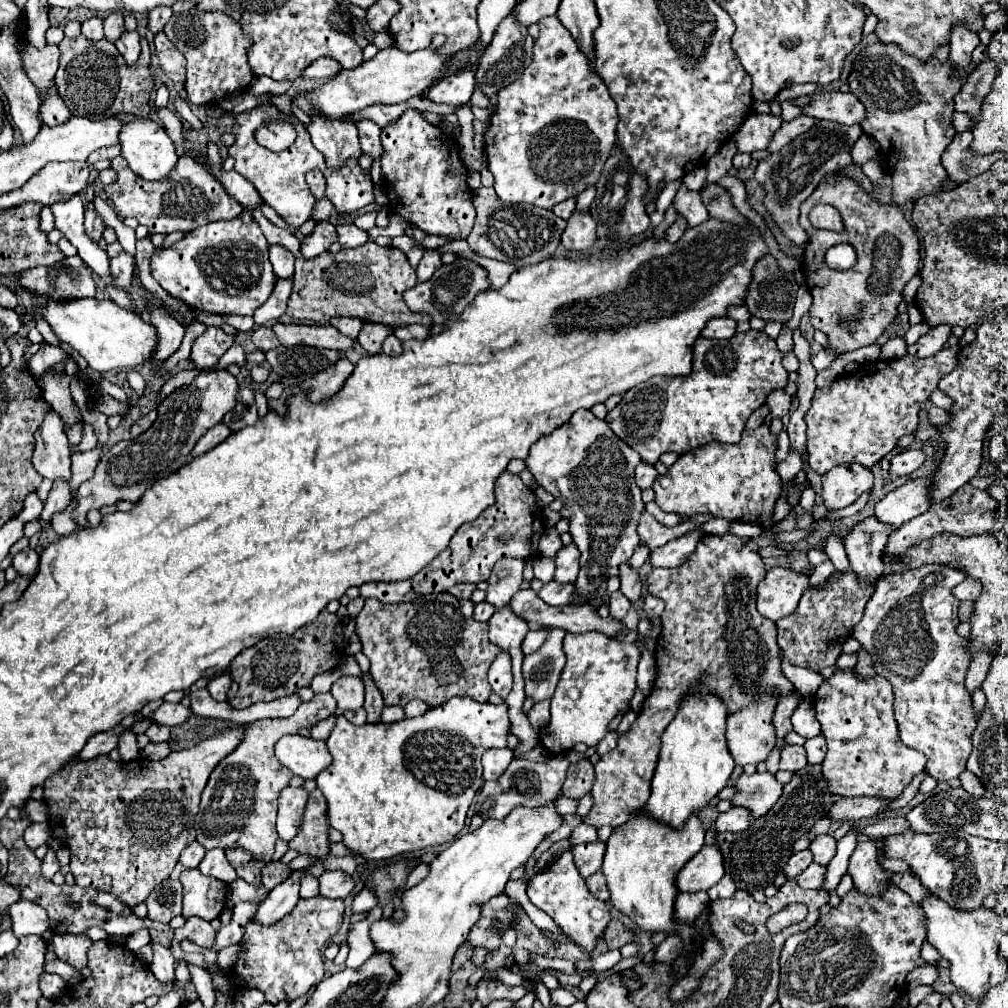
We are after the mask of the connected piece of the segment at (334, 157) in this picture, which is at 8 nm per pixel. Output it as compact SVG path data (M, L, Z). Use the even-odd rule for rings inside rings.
M312 117L308 133L318 151L324 153L330 169L340 169L348 159L360 159L362 149L358 141L358 129L350 121Z

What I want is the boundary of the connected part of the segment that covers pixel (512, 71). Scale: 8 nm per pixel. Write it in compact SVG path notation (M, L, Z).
M508 15L506 19L502 19L502 23L498 25L498 29L494 33L492 43L486 47L484 55L480 57L480 65L476 69L476 83L482 89L482 93L492 97L500 89L514 83L518 77L522 77L526 65L530 65L532 49L534 49L534 39L528 35L526 27L520 25L514 19L514 15Z

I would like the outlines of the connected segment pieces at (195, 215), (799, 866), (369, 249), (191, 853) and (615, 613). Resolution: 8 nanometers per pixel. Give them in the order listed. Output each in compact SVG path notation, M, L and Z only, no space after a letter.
M184 155L178 159L174 167L174 175L164 181L144 181L136 173L132 173L126 165L124 157L112 159L112 169L118 173L118 179L112 185L106 185L104 191L112 201L114 209L120 217L134 217L140 225L146 225L150 233L172 233L172 231L192 231L194 227L206 225L210 221L232 219L242 213L242 205L234 201L222 189L218 179L198 161Z
M806 849L806 851L798 851L798 853L794 853L794 855L788 859L786 869L784 869L784 875L786 875L788 879L794 879L794 877L798 877L798 873L802 873L810 863L812 863L812 853L810 853L808 849Z
M246 209L262 227L262 233L270 243L284 245L296 255L296 271L292 295L288 301L288 315L292 319L310 321L312 325L328 325L334 317L356 317L364 323L380 323L390 329L422 323L430 325L428 315L410 313L402 301L402 293L412 289L416 281L416 271L410 267L406 255L396 247L378 247L374 241L368 241L354 249L340 249L334 253L322 253L314 259L302 259L298 253L298 241L286 229L276 227L270 219L262 215L262 209Z
M190 843L184 851L182 851L182 857L180 857L180 863L186 867L186 869L192 869L192 867L198 867L202 857L204 857L206 849L200 845L200 843Z
M614 591L612 595L610 595L610 615L614 617L614 619L622 619L626 613L628 613L628 609L630 609L630 601L628 601L628 597L622 593L622 591Z

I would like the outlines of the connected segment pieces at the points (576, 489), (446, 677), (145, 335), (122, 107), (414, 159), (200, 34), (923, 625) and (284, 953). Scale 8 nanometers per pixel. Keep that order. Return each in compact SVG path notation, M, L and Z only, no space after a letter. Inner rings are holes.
M578 409L566 425L540 437L526 459L526 469L538 485L562 501L560 515L568 519L572 541L582 553L576 589L586 599L592 597L592 591L600 589L608 569L628 563L640 545L636 527L640 513L644 513L644 501L634 479L638 463L640 455L588 409Z
M434 593L430 597L418 597L408 603L384 605L378 599L366 599L364 609L356 617L356 633L362 643L362 653L370 659L370 673L384 695L386 705L406 705L412 699L422 699L426 705L436 707L450 697L470 697L474 701L488 701L492 687L488 683L488 669L498 657L500 649L488 639L486 623L480 623L472 615L474 603L468 599L456 599L450 593Z
M84 297L78 301L40 301L38 315L48 321L52 331L60 341L74 347L98 373L112 369L132 369L136 365L146 363L152 357L156 347L156 329L154 325L126 309L120 309L108 299Z
M84 35L76 39L62 39L58 45L62 51L60 67L56 73L58 93L76 117L90 117L90 119L106 119L112 115L136 115L148 117L150 113L150 91L154 87L154 79L150 75L151 52L148 41L142 38L141 53L138 61L128 67L118 53L116 45L108 43L106 39L90 41Z
M406 109L396 121L382 129L382 177L386 183L386 195L390 209L404 217L408 223L434 235L452 235L452 239L466 239L474 227L476 211L472 205L472 189L466 183L468 169L460 159L460 145L456 141L444 141L440 127L430 125L418 109Z
M184 13L174 15L166 27L166 37L174 43L174 47L186 57L186 93L188 101L194 105L214 103L228 93L246 91L252 73L246 61L246 51L252 41L242 33L240 25L232 21L224 13Z
M928 563L900 575L882 577L866 605L864 619L852 631L854 639L858 639L872 655L874 671L886 677L894 689L894 715L898 721L902 743L922 751L928 757L926 773L932 775L936 781L950 781L960 777L960 773L966 769L966 759L972 753L970 737L976 729L972 699L964 687L970 655L964 649L966 639L956 635L956 625L960 623L960 601L952 595L952 589L966 577L968 575L962 569L942 563Z
M318 895L312 899L300 899L294 911L274 925L258 925L256 921L250 921L240 941L238 961L230 971L236 989L258 989L270 1003L278 1003L284 997L292 1001L300 995L308 995L324 979L322 947L340 929L342 913L342 901Z

